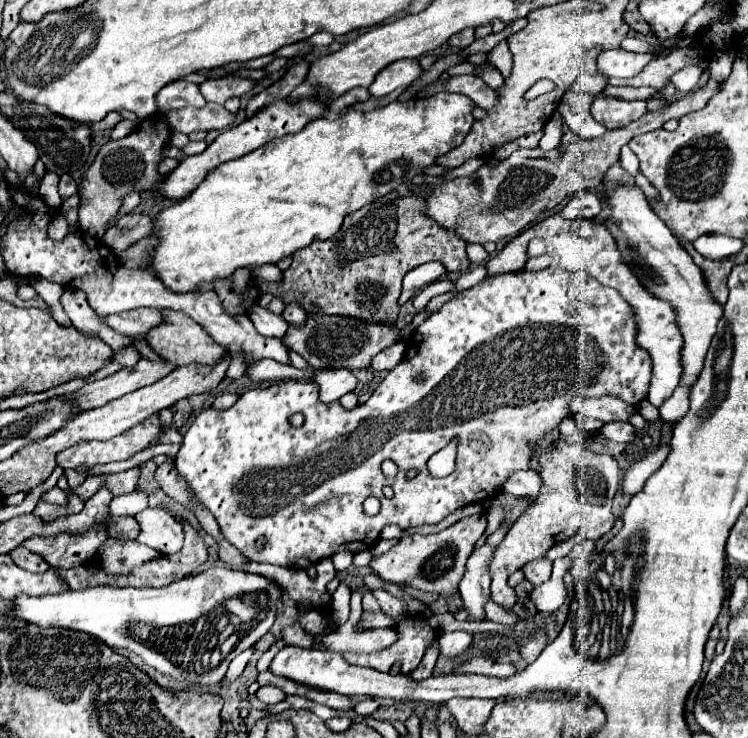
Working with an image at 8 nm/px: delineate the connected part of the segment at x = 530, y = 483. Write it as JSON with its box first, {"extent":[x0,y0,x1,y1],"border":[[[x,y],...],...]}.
{"extent":[502,470,542,496],"border":[[[528,470],[528,472],[516,472],[508,482],[502,486],[504,492],[516,494],[516,496],[538,496],[542,492],[542,478],[538,472]]]}

